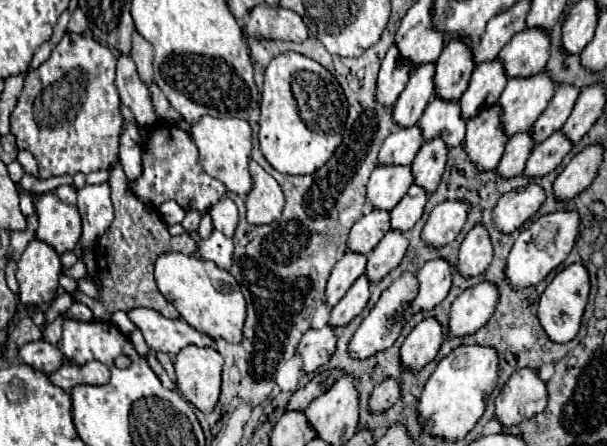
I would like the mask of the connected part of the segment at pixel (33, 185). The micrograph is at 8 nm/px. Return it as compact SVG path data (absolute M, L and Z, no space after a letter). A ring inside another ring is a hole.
M24 174L24 178L20 180L20 186L30 192L30 194L44 194L44 192L54 192L58 186L62 184L70 184L74 186L70 176L56 176L56 178L48 178L48 180L40 180L38 176L32 174Z

